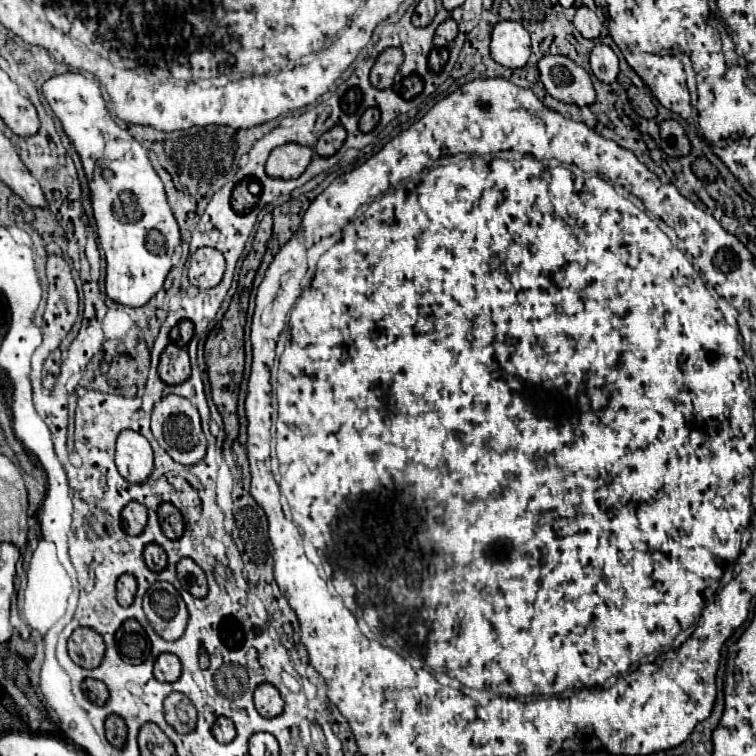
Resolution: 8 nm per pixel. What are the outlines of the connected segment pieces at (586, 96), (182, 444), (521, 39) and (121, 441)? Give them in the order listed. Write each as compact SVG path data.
M548 55L538 61L540 81L550 97L578 107L588 107L596 101L590 75L564 55Z
M168 395L164 397L152 411L152 433L160 447L176 461L182 465L196 465L206 457L208 441L200 425L200 415L198 409L184 397L178 395Z
M500 21L494 25L490 55L508 69L522 69L530 57L530 35L516 21Z
M136 431L120 433L116 443L116 467L126 481L134 485L146 483L154 471L154 451L148 439Z

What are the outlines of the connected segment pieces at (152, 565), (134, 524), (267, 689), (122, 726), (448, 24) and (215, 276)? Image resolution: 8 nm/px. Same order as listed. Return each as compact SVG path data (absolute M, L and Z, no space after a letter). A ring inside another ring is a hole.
M156 543L146 545L146 549L144 549L144 561L146 561L148 569L154 571L154 573L164 571L166 569L166 563L168 563L164 549L160 545L156 545Z
M130 501L124 511L122 511L122 523L128 535L140 535L146 527L148 515L146 515L146 507L140 505L138 501Z
M268 683L258 685L258 689L254 693L254 705L256 705L256 711L266 719L280 715L284 709L284 701L282 701L278 689Z
M110 715L106 719L106 739L110 741L110 745L116 749L124 749L126 735L128 735L126 723L118 715Z
M446 19L438 29L436 29L436 35L434 35L434 47L448 47L458 35L458 23L454 19Z
M202 247L192 255L188 279L198 289L212 289L224 277L224 257L212 247Z

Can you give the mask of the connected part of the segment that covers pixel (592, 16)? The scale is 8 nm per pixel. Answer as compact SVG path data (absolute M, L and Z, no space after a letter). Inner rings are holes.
M578 7L576 17L574 17L574 27L582 33L582 37L598 39L600 31L602 31L602 21L598 19L598 15L592 9Z

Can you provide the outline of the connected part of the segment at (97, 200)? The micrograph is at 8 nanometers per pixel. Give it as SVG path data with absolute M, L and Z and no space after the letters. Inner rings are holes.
M82 73L54 75L44 83L42 93L78 151L90 181L98 243L108 263L106 295L114 303L142 307L162 289L172 269L172 253L182 241L180 227L166 201L162 179L154 171L146 149L110 117L98 81ZM104 169L114 173L112 179L102 177Z

